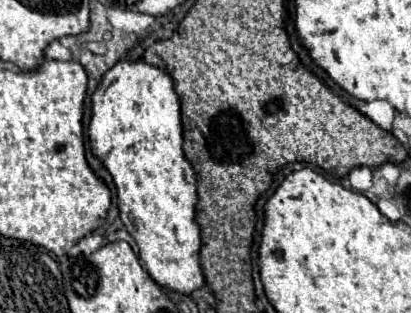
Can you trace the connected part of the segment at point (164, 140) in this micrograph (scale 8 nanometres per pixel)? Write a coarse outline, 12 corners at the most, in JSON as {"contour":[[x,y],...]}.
{"contour":[[120,61],[92,153],[150,277],[206,285],[172,79]]}

